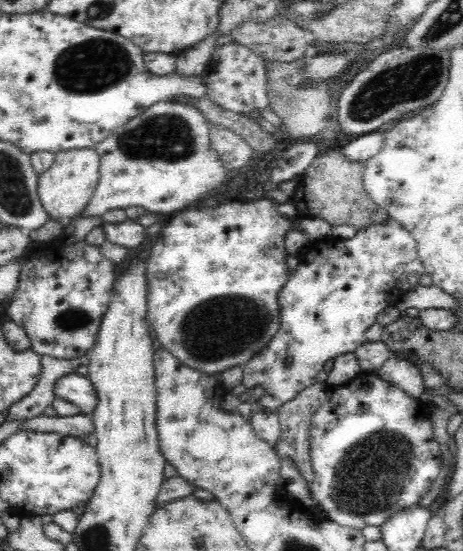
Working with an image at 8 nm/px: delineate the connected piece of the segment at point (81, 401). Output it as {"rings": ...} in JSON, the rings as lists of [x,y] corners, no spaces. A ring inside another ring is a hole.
{"rings":[[[77,373],[62,374],[54,380],[52,393],[55,398],[61,398],[78,406],[80,413],[91,415],[96,408],[97,394],[94,385],[86,375]]]}

